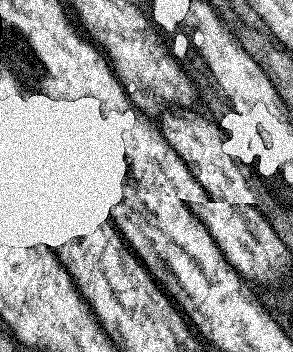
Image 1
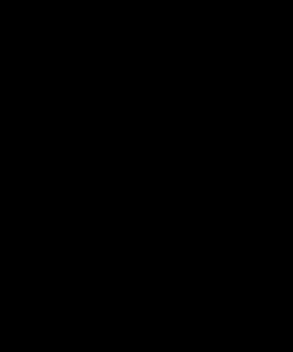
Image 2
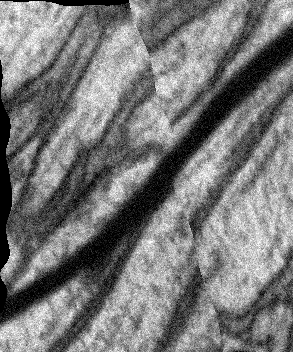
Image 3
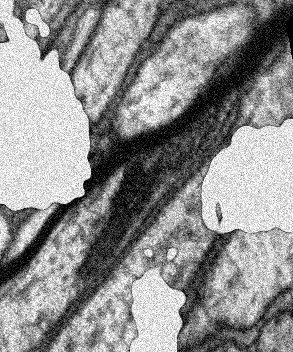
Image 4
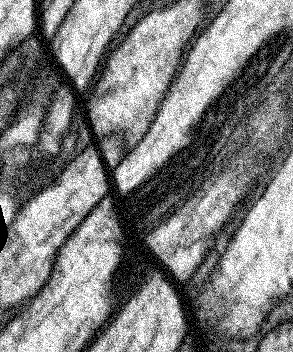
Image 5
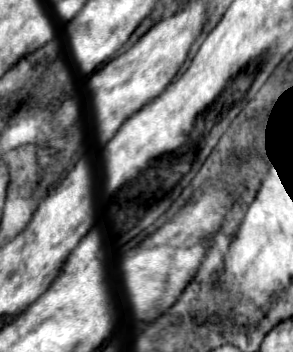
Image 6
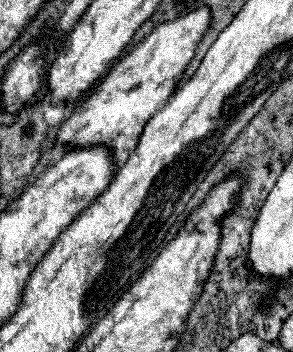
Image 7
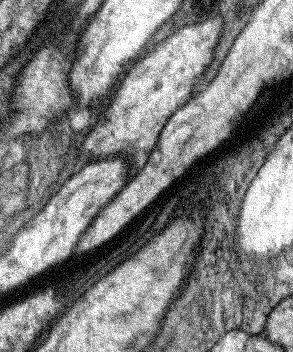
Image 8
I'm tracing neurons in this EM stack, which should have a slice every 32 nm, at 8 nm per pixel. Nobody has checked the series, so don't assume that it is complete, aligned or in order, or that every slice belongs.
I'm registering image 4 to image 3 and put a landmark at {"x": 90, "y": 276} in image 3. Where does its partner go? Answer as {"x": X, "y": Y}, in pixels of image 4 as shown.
{"x": 87, "y": 266}

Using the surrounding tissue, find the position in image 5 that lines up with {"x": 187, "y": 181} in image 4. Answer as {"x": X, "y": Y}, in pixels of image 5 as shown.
{"x": 188, "y": 198}

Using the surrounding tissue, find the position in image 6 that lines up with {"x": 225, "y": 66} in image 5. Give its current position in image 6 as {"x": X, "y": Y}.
{"x": 219, "y": 73}

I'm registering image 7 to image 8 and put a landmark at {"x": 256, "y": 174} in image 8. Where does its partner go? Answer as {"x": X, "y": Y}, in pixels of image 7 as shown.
{"x": 275, "y": 185}

